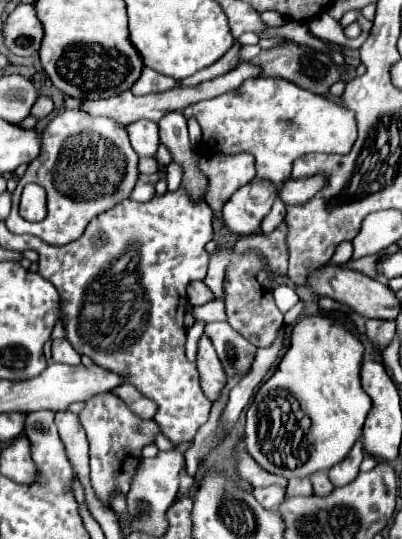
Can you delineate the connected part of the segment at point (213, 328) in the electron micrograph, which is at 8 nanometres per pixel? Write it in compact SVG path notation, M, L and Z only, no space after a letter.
M226 321L206 323L204 335L212 341L228 377L250 371L256 347L240 337Z

